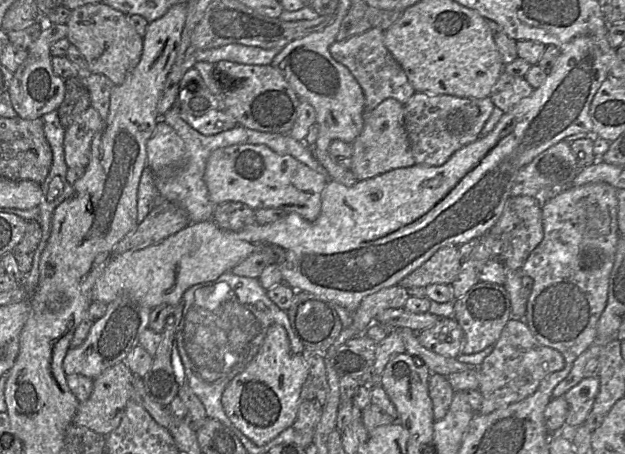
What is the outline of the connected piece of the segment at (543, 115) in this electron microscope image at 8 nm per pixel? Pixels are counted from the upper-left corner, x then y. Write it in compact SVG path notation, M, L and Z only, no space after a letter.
M578 36L568 42L563 48L557 58L552 69L547 73L544 82L533 92L512 107L508 112L504 112L494 129L484 137L478 137L474 142L471 142L459 150L457 150L450 159L439 166L427 166L415 164L407 168L399 168L388 171L384 174L378 175L374 178L358 181L355 185L347 187L334 180L329 180L322 192L321 211L315 221L305 220L297 213L289 212L282 219L270 224L255 223L240 231L229 231L220 228L214 220L206 220L201 222L189 223L186 227L177 233L167 237L158 244L146 247L144 249L127 251L117 256L113 256L102 274L97 279L93 291L93 301L102 301L106 304L115 300L119 296L130 296L144 306L151 309L162 305L171 305L176 307L184 292L192 285L214 281L222 274L231 272L231 269L248 258L252 253L264 247L270 247L277 255L277 265L280 268L283 277L283 283L293 288L295 291L307 291L319 295L331 301L334 305L341 305L349 311L355 311L359 303L362 303L365 297L375 293L383 288L388 288L397 285L418 269L422 264L429 260L439 249L447 246L459 246L470 241L473 238L480 238L483 236L501 216L504 206L511 196L510 192L518 172L527 164L529 164L536 156L543 151L563 141L569 135L577 133L587 133L591 136L593 134L593 123L589 116L589 109L591 101L601 86L601 84L609 78L607 57L603 55L597 42L589 36Z

